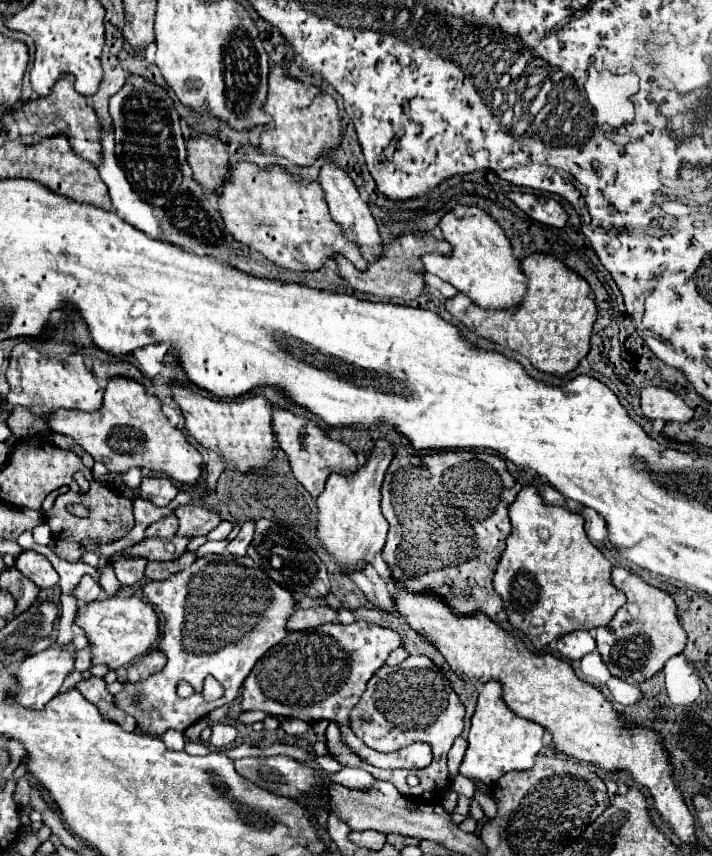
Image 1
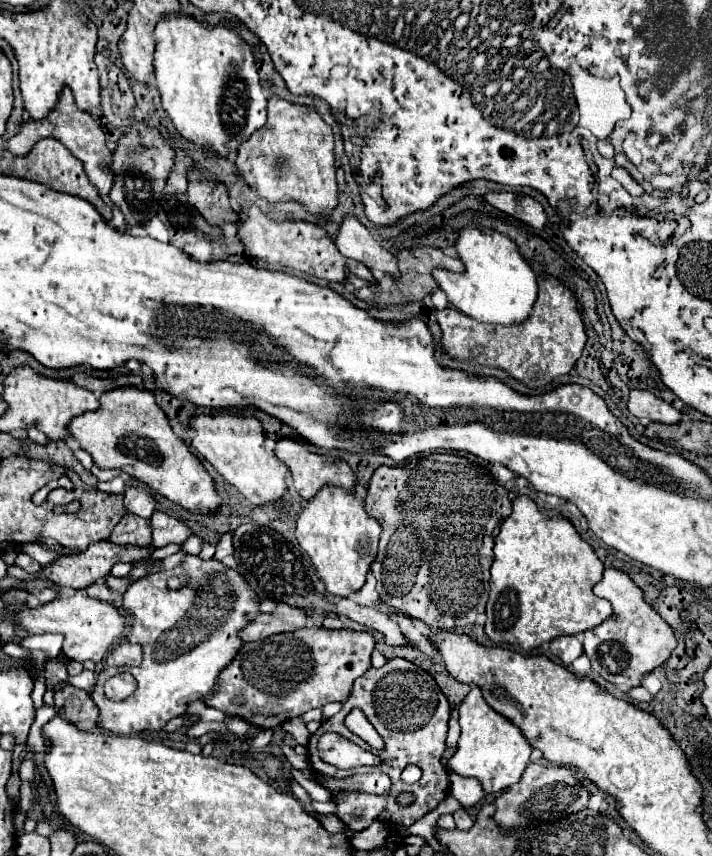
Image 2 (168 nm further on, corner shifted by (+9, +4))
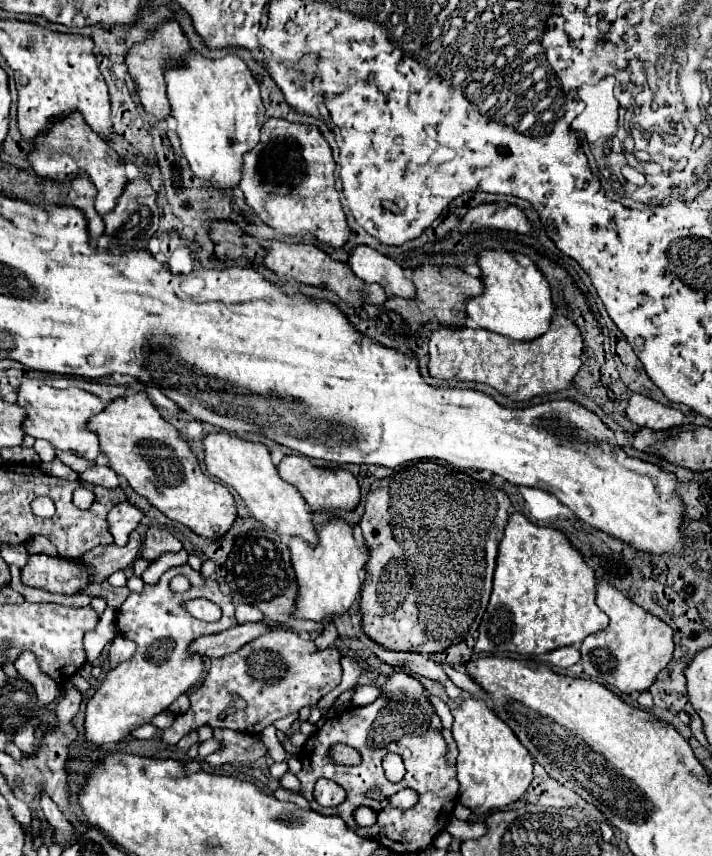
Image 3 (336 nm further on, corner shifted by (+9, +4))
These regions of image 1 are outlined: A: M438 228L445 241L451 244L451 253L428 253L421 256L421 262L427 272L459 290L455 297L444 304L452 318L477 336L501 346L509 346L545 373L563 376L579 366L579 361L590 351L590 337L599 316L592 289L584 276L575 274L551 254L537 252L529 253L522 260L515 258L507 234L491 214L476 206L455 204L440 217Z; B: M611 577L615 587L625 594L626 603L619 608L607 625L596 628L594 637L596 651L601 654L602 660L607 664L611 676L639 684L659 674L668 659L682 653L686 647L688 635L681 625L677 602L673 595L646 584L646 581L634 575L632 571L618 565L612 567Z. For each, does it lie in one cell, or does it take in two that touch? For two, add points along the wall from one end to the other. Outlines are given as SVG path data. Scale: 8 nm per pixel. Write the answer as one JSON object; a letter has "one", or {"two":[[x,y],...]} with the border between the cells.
{"A":{"two":[[520,260],[525,292],[519,304],[485,308],[464,292],[459,292]]},"B":"one"}

